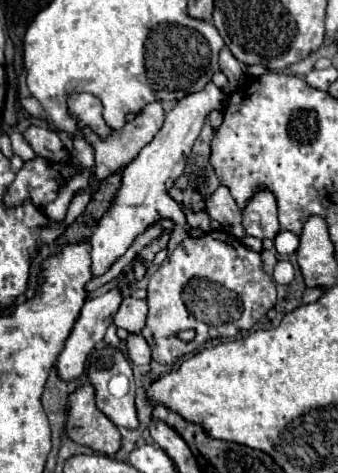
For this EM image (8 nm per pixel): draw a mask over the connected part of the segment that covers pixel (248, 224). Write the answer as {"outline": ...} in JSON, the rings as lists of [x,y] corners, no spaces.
{"outline":[[[259,189],[253,193],[243,209],[243,227],[251,237],[275,239],[279,233],[277,201],[269,189]]]}

